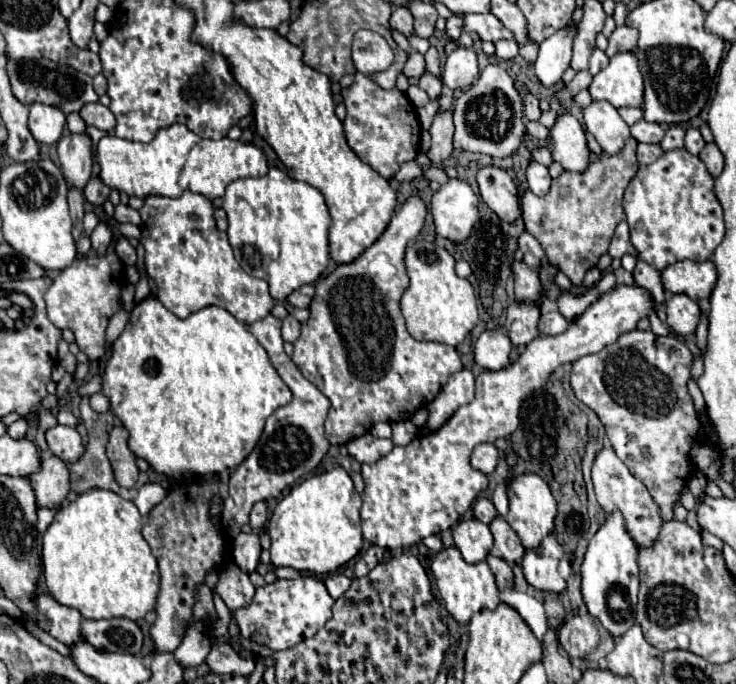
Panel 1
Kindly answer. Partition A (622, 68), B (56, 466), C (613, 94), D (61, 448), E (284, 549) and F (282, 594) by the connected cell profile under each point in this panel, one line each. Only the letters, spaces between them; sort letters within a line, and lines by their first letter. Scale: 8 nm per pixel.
A C
B
D
E
F

